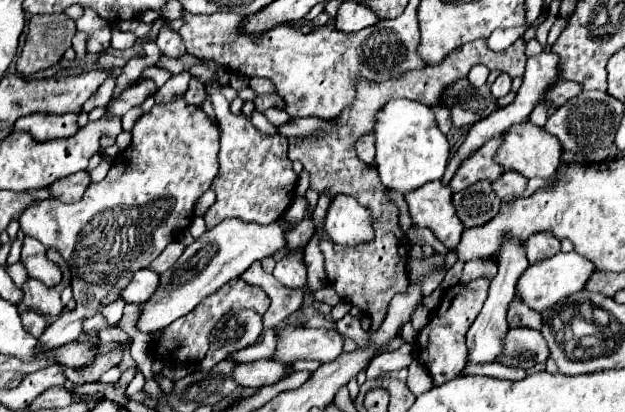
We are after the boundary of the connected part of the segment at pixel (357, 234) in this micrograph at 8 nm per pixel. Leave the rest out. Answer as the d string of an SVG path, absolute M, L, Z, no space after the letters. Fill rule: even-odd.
M340 193L338 197L334 197L328 209L322 233L326 233L334 243L344 245L370 241L372 239L370 211L362 207L354 197Z

